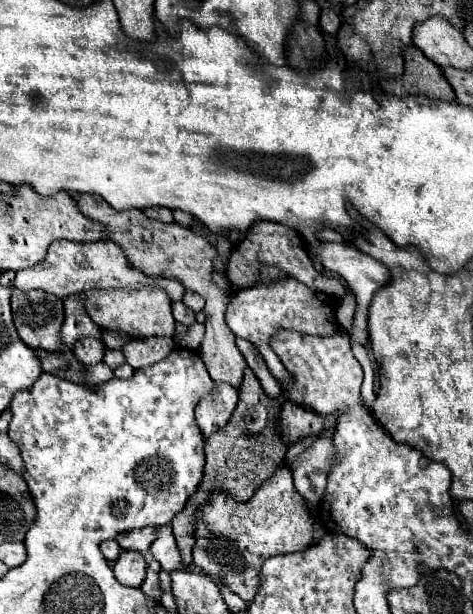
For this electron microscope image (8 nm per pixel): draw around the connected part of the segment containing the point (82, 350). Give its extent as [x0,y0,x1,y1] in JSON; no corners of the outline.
[72,337,104,365]

